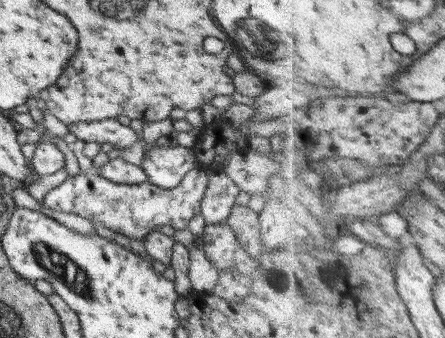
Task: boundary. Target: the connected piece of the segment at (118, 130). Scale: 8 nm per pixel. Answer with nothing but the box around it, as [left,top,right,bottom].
[67,119,144,149]

